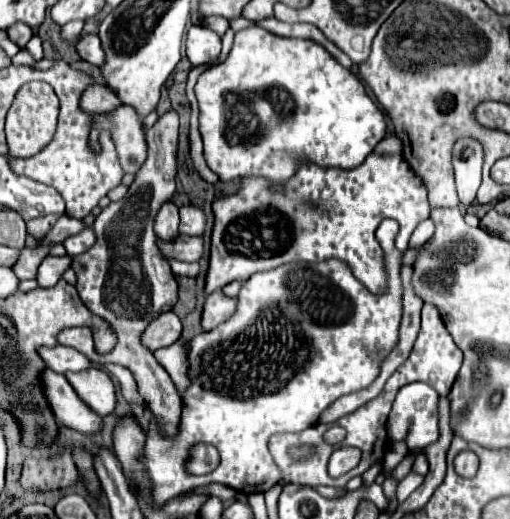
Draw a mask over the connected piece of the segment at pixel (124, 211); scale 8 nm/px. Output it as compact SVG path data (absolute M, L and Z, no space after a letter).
M175 109L163 113L157 123L145 133L147 139L147 161L135 173L135 181L129 185L125 199L117 203L109 203L95 219L93 231L97 235L95 245L73 257L73 271L77 275L75 289L81 301L103 319L109 319L113 329L117 331L119 343L109 355L97 355L93 347L93 337L87 327L73 327L63 329L57 335L59 345L73 347L81 351L93 365L105 363L119 363L133 371L141 395L147 399L149 411L159 419L165 433L175 433L177 417L181 415L181 401L179 393L169 377L169 373L155 361L151 351L141 347L141 331L163 311L171 311L177 303L177 281L157 251L155 245L155 231L153 219L161 203L169 201L175 191L175 175L177 175L177 129L179 129L179 115Z

